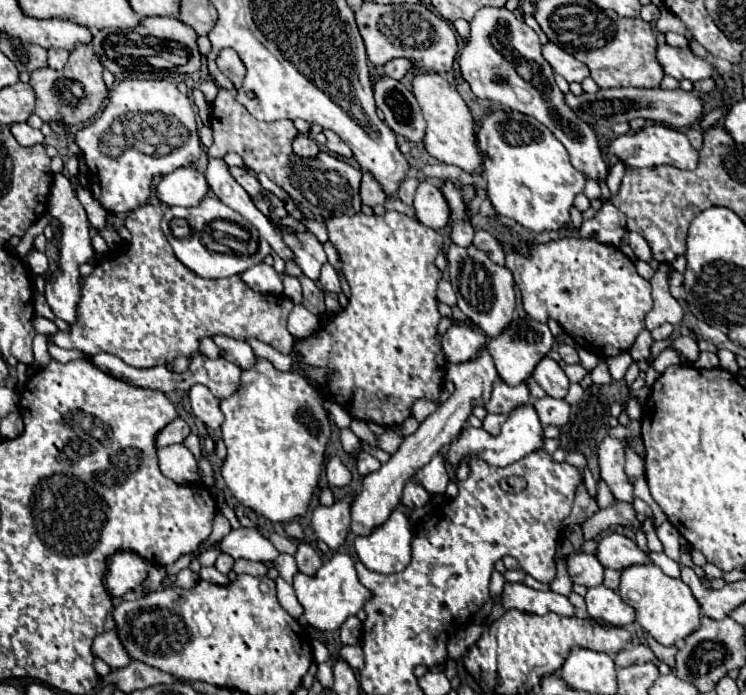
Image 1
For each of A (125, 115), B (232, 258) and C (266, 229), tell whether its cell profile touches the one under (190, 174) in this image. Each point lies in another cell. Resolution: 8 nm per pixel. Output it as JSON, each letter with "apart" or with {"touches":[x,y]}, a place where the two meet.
{"A":{"touches":[175,169]},"B":{"touches":[187,207]},"C":{"touches":[208,183]}}

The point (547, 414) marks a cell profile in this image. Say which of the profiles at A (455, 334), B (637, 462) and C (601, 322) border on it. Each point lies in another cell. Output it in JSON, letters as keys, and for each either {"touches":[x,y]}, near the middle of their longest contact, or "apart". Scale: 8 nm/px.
{"A":"apart","B":"apart","C":"apart"}

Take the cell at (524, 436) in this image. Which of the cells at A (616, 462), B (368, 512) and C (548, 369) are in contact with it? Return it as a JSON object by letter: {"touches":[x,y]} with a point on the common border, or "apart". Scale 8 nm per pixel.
{"A":"apart","B":{"touches":[455,439]},"C":"apart"}

